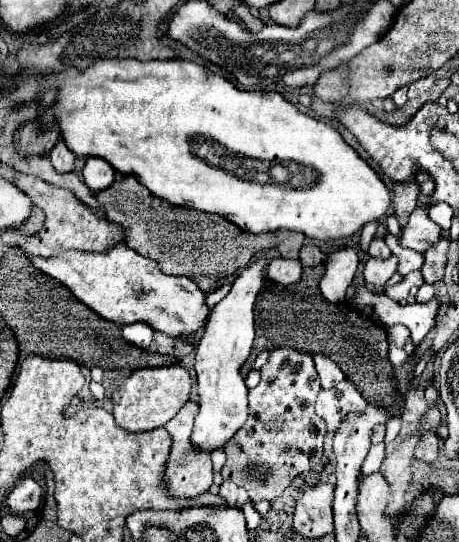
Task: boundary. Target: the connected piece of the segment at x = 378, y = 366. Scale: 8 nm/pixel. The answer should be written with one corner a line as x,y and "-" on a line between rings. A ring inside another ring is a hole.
324,265
306,267
304,275
294,285
272,285
268,279
262,293
256,301
256,341
250,357
256,357
260,351
290,347
310,355
326,355
338,363
338,367
346,373
350,381
358,387
358,391
366,397
366,401
374,407
384,407
392,411
404,409
404,399
398,397
392,363
388,361
388,337
386,329
374,321
374,351
354,351
356,343
362,339
364,329
368,327
366,319
350,309
348,305
334,305
326,301
320,293
320,279
324,273
-
270,285
270,287
268,287

